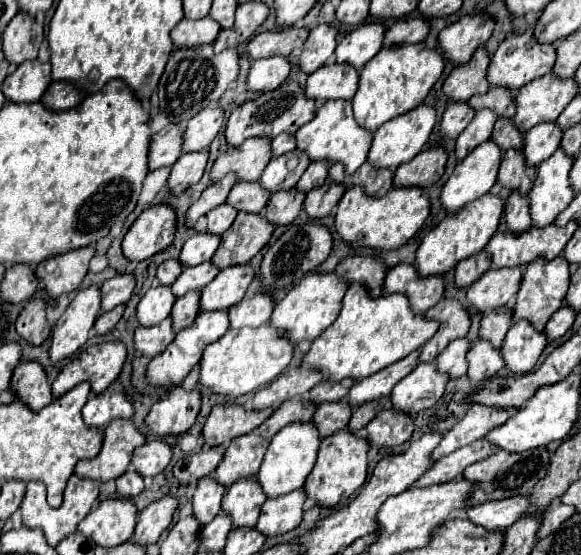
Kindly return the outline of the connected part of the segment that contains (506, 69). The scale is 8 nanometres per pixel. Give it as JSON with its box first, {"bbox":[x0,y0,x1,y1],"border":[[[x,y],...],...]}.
{"bbox":[487,28,555,90],"border":[[[527,28],[523,34],[509,36],[499,44],[499,48],[493,54],[489,68],[487,68],[487,80],[493,88],[499,86],[499,88],[507,88],[507,90],[519,90],[521,86],[529,84],[531,80],[547,74],[551,70],[553,62],[555,62],[555,46],[537,44],[533,38],[533,28]]]}

